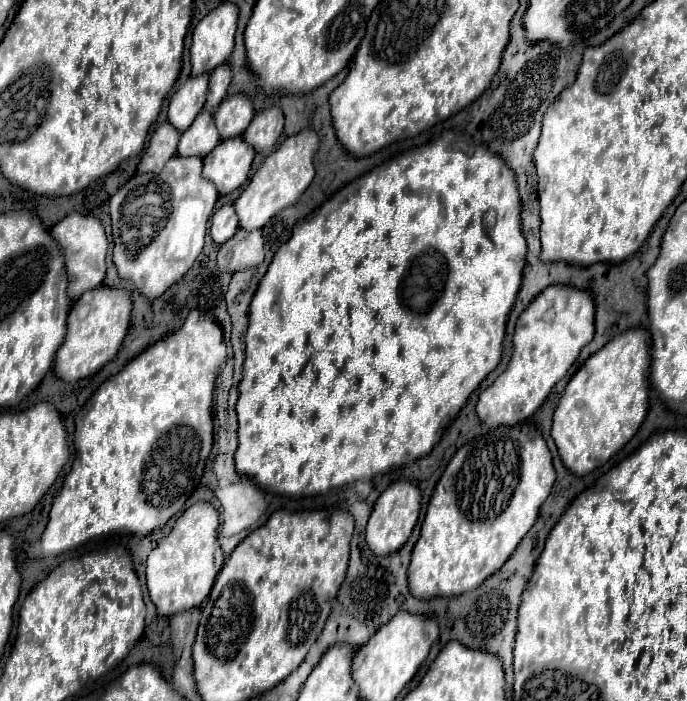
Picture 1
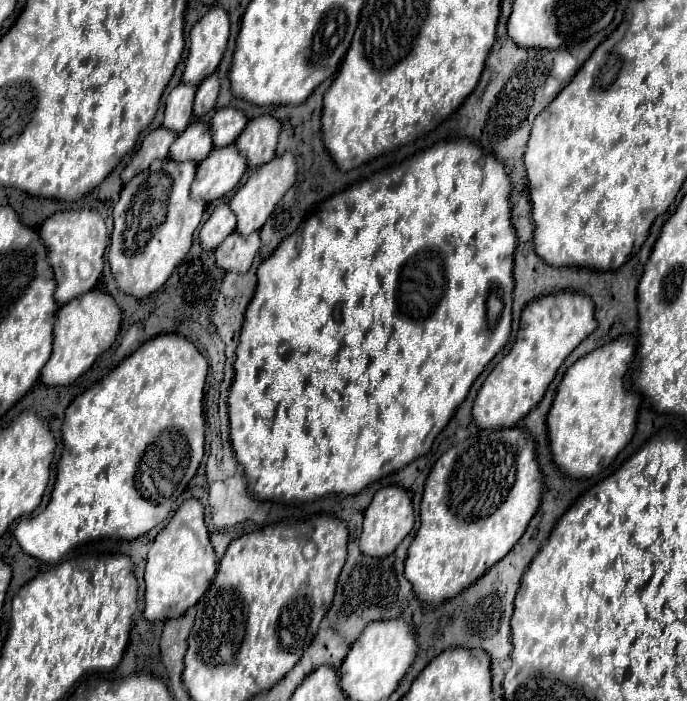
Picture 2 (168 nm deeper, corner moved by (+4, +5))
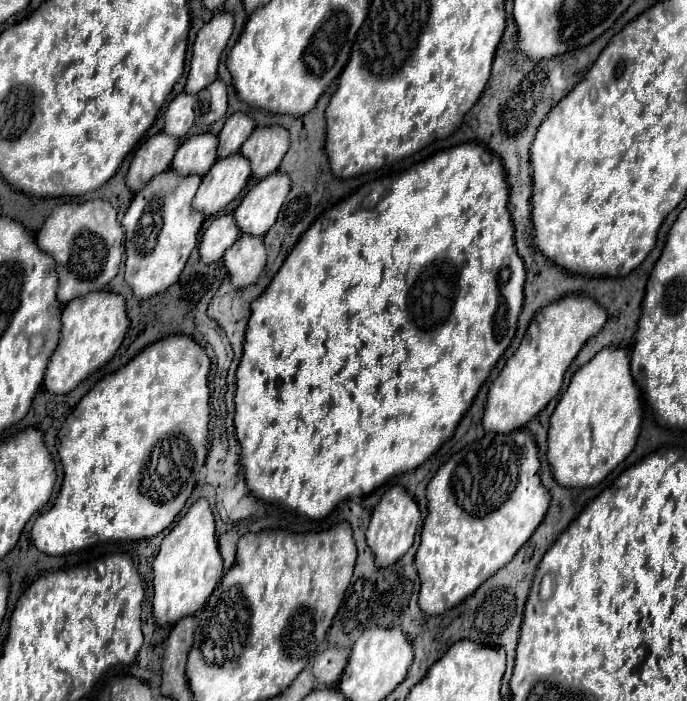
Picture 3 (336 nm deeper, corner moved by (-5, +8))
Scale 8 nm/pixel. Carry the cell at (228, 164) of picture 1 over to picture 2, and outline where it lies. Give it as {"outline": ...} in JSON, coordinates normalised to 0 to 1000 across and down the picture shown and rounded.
{"outline":[[[344,207],[314,210],[294,233],[288,233],[277,278],[279,284],[309,290],[338,272],[349,261],[355,244],[358,224],[344,213]]]}

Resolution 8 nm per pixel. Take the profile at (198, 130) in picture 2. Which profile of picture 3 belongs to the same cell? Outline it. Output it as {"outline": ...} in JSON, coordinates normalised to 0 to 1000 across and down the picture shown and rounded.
{"outline":[[[307,188],[284,191],[272,197],[252,225],[252,243],[258,248],[295,251],[316,228],[316,194]]]}

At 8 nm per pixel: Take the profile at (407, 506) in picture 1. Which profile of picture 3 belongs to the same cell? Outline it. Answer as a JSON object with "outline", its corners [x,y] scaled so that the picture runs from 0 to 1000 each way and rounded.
{"outline":[[[578,690],[557,705],[557,710],[552,713],[552,719],[543,728],[543,736],[540,736],[540,745],[534,753],[534,779],[540,782],[549,807],[575,805],[598,782],[598,776],[604,770],[604,759],[610,753],[610,742],[613,742],[610,722],[587,693]]]}

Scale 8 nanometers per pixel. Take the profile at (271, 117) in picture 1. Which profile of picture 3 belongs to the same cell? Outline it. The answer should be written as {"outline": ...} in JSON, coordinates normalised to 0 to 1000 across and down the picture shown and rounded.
{"outline":[[[374,180],[351,208],[351,220],[365,231],[374,257],[400,245],[421,211],[421,188],[412,180]]]}

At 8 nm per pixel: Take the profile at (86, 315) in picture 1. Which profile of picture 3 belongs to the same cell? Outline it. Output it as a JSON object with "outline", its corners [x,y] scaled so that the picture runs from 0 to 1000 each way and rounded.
{"outline":[[[156,414],[130,417],[127,422],[109,425],[95,437],[89,448],[89,462],[89,488],[74,508],[66,534],[66,553],[77,562],[103,559],[118,542],[124,542],[132,531],[138,531],[164,511],[188,468],[182,425]]]}

